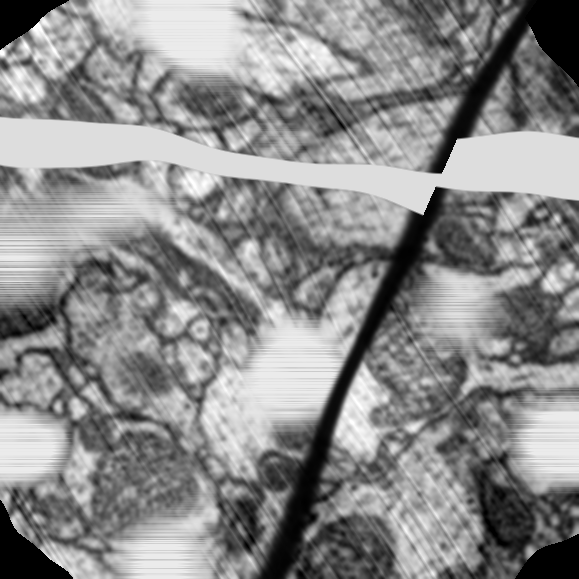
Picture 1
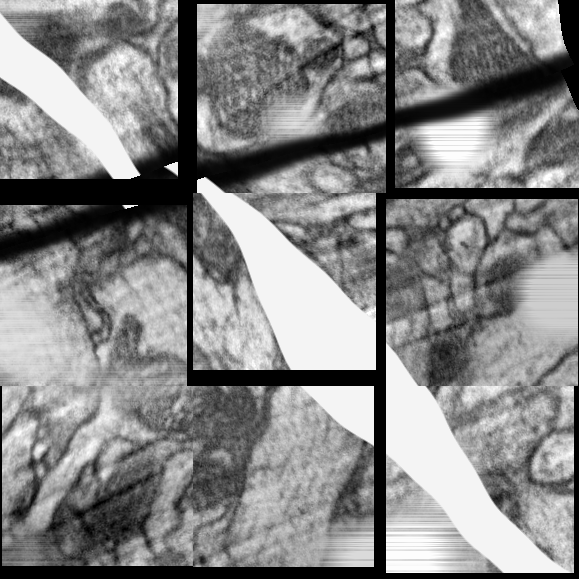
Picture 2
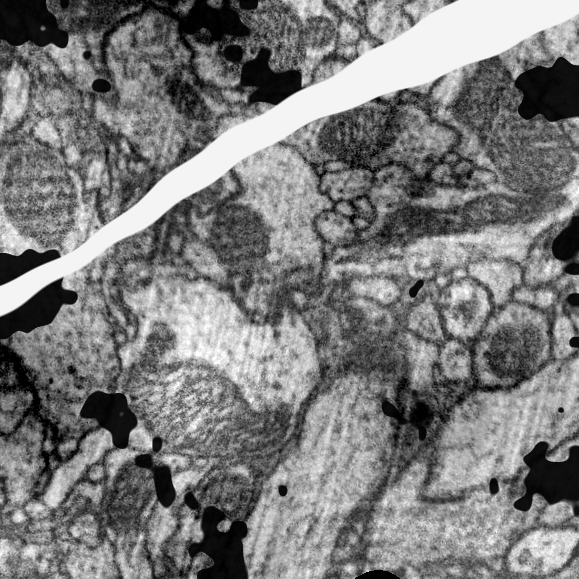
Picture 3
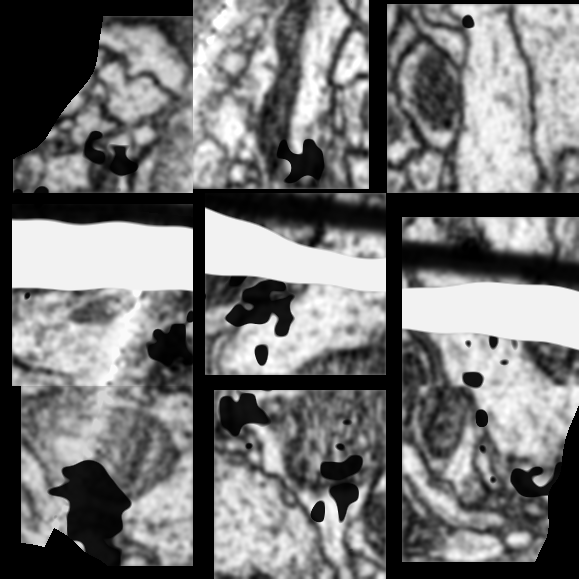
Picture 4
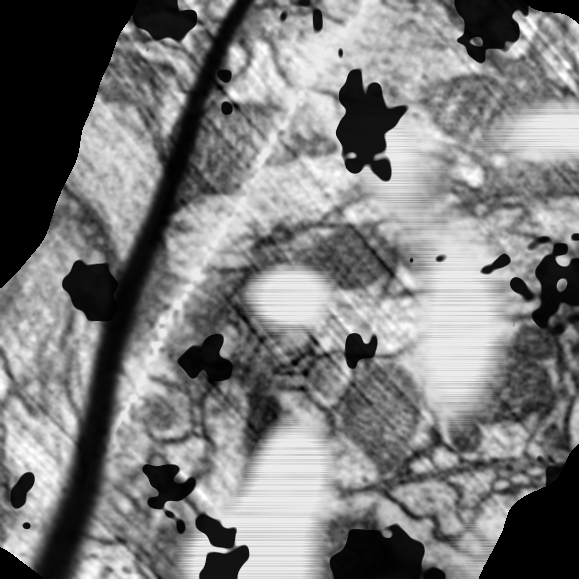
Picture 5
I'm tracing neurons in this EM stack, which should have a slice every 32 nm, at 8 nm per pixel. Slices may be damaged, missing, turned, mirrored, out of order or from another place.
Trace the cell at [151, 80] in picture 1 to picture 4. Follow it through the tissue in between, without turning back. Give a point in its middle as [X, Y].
[453, 43]

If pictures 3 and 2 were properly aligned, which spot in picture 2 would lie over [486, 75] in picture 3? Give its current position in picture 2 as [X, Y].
[475, 28]

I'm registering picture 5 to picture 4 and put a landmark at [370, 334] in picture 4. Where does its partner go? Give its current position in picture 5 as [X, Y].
[202, 203]

